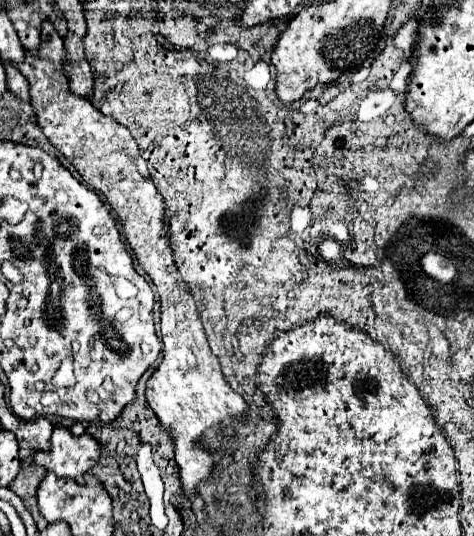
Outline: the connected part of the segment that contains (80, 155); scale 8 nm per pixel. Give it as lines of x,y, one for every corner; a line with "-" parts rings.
44,21
42,25
42,43
38,47
38,53
30,53
24,51
24,61
18,63
18,71
28,79
30,83
30,105
34,109
36,115
36,123
42,129
42,133
46,135
46,139
74,165
74,169
80,173
80,177
84,179
86,185
90,185
92,189
98,189
106,201
110,203
110,207
116,211
122,227
124,227
124,235
126,241
130,245
130,249
136,255
138,265
148,273
148,277
152,279
152,283
156,285
158,293
160,293
160,303
162,303
162,321
160,321
160,331
162,331
162,343
164,343
164,357
158,365
158,369
152,373
152,377
146,383
146,399
150,409
158,415
160,423
172,429
172,435
176,439
176,463
180,467
180,477
182,477
182,487
184,493
188,495
188,499
192,501
192,511
196,513
198,519
204,519
204,501
196,495
194,487
196,483
204,481
210,473
212,473
212,465
216,461
220,461
222,451
206,451
204,447
200,447
196,441
200,439
200,435
210,429
210,427
222,427
224,435
230,437
234,433
234,423
248,411
246,401
232,391
232,387
226,383
218,357
210,351
198,311
196,311
196,303
190,295
188,285
184,283
182,275
178,273
178,267
174,263
172,257
172,249
170,249
170,241
168,241
168,233
164,229
164,201
162,195
156,191
146,163
138,153
138,145
134,141
134,137
130,135
130,131
120,125
116,119
100,113
90,101
74,95
68,87
68,79
64,79
64,71
60,71
60,63
64,61
64,43
62,37
58,35
58,31
54,29
54,25
50,21

